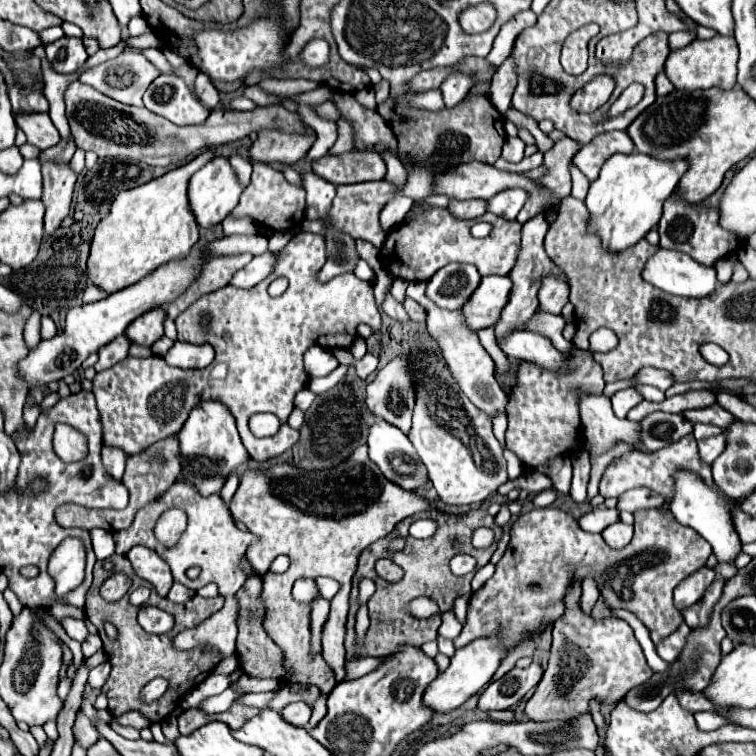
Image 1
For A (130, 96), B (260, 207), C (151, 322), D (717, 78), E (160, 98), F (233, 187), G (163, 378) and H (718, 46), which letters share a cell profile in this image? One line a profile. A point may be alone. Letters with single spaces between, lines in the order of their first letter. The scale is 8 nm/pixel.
A
B
C
D H
E
F
G

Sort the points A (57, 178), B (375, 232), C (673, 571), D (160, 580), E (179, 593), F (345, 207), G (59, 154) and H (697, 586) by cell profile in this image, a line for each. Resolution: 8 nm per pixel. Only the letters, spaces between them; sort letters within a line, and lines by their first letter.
A
B F
C
D
E
G
H

